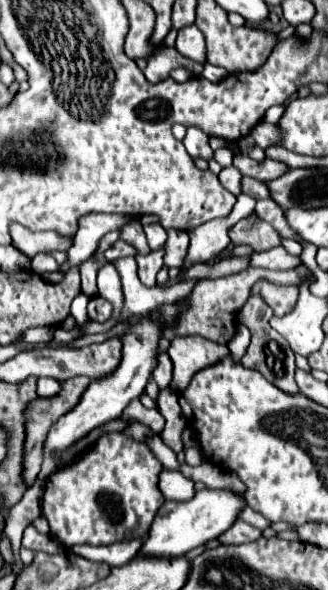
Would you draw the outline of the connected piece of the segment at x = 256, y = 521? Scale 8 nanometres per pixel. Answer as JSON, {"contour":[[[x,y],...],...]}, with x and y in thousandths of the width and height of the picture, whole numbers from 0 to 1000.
{"contour":[[[750,858],[735,871],[726,875],[729,881],[741,881],[768,892],[805,898],[808,895],[826,892],[826,885],[808,880],[793,869],[774,866],[759,858]]]}

